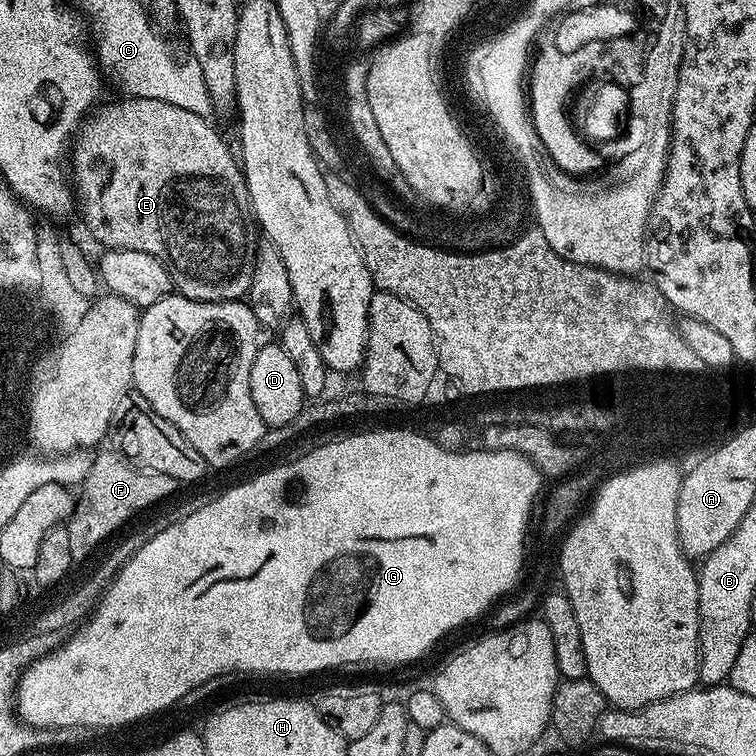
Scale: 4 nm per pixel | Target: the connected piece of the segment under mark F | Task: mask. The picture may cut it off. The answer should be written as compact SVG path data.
M115 450L99 452L93 455L90 474L86 474L84 483L79 485L72 515L66 521L70 534L70 554L76 562L86 559L111 532L118 531L131 516L146 511L151 504L166 499L178 488L178 482L170 478L170 474L146 472L125 460Z

